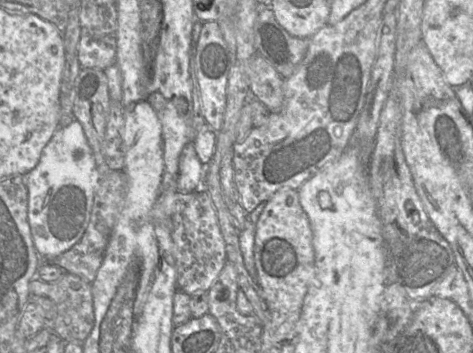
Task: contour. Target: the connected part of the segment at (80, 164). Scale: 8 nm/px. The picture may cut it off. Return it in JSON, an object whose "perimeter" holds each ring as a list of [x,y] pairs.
{"perimeter":[[[78,120],[59,127],[44,147],[37,165],[26,174],[28,222],[34,247],[43,259],[54,259],[82,237],[89,223],[100,174]]]}

